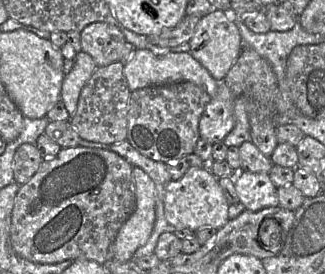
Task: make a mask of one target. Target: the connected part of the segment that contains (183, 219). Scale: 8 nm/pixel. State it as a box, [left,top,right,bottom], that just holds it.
[164,168,229,232]

